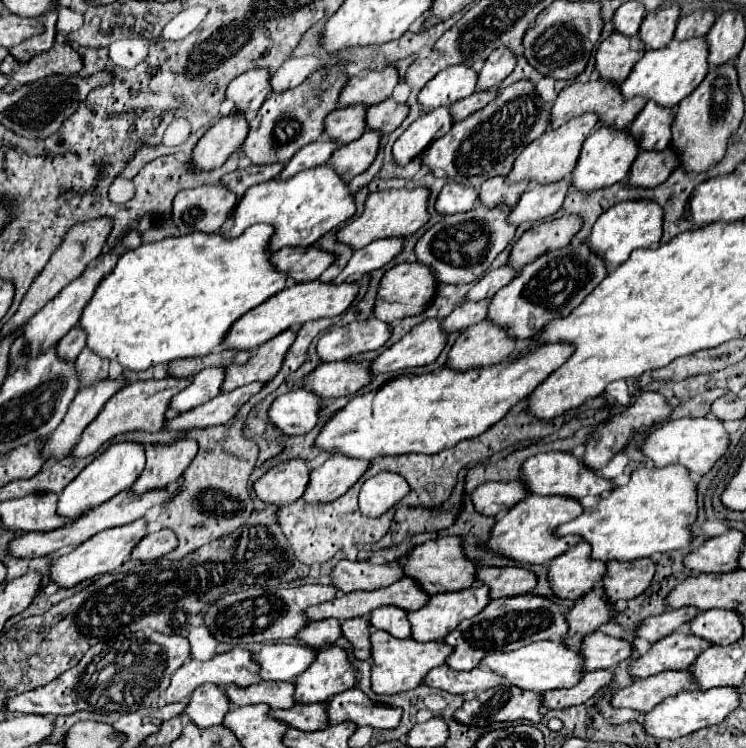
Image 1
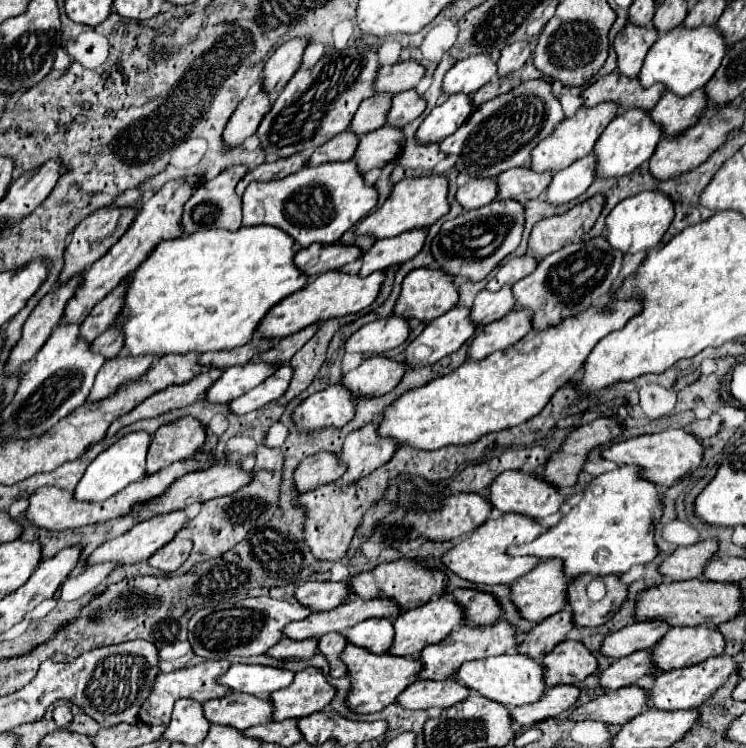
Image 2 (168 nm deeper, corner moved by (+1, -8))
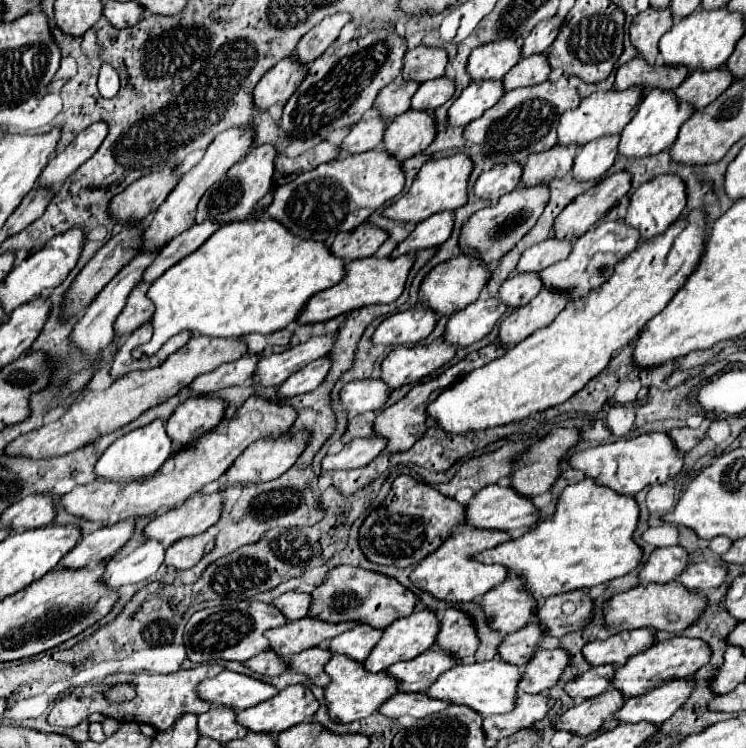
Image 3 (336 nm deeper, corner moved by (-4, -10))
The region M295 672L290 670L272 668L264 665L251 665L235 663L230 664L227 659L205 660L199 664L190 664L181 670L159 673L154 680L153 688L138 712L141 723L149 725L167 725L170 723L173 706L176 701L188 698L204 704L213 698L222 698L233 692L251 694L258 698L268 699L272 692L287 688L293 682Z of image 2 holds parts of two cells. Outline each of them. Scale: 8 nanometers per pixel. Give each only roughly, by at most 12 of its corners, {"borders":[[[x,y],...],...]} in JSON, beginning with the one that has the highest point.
{"borders":[[[205,660],[159,673],[139,709],[143,724],[166,726],[174,703],[204,704],[233,693],[218,683],[231,664]],[[235,663],[218,683],[268,699],[287,688],[295,672]]]}

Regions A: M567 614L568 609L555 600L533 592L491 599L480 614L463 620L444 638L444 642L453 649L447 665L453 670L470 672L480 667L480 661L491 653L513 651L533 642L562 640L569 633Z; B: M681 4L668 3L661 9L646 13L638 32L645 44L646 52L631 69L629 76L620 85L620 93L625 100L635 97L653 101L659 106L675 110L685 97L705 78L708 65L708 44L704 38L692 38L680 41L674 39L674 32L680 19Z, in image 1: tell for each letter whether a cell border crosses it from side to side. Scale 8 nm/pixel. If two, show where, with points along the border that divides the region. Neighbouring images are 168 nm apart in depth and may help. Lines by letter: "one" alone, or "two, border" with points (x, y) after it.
A: one
B: two, border (673, 39), (657, 49), (646, 49)

